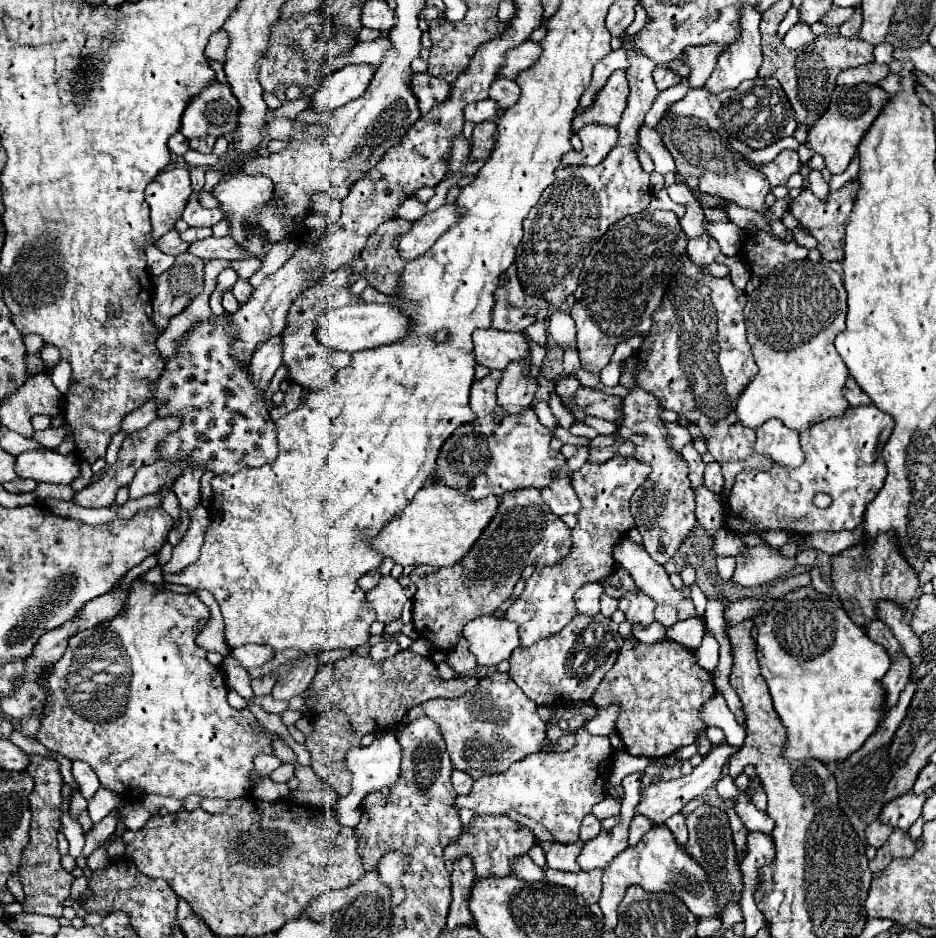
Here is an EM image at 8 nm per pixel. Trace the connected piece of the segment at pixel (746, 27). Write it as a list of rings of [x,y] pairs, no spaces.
[[[744,5],[742,7],[742,39],[728,45],[728,49],[718,59],[716,69],[706,81],[706,89],[720,93],[726,89],[736,89],[744,79],[754,79],[762,63],[762,43],[760,43],[760,13]]]

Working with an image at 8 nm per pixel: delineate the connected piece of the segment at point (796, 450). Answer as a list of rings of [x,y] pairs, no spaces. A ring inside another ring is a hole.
[[[768,419],[764,425],[756,429],[754,451],[768,453],[772,461],[782,463],[786,467],[798,467],[804,461],[798,431],[786,427],[778,419]]]

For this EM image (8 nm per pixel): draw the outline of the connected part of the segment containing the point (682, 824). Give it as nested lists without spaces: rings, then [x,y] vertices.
[[[678,813],[678,815],[672,815],[664,825],[674,833],[676,841],[678,841],[680,845],[686,845],[688,829],[686,829],[686,819],[684,819],[684,815],[680,815],[680,813]]]

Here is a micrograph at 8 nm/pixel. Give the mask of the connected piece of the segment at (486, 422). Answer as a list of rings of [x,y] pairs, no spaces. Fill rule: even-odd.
[[[490,371],[484,379],[472,383],[470,405],[476,413],[474,427],[458,427],[456,433],[446,439],[438,453],[438,465],[434,471],[436,483],[454,487],[474,501],[488,495],[502,497],[508,491],[524,487],[544,489],[564,467],[564,457],[550,449],[550,429],[538,421],[534,409],[522,411],[522,415],[506,415],[506,411],[496,405],[494,391],[498,379],[502,379],[502,371]],[[532,415],[536,421],[532,421]]]

